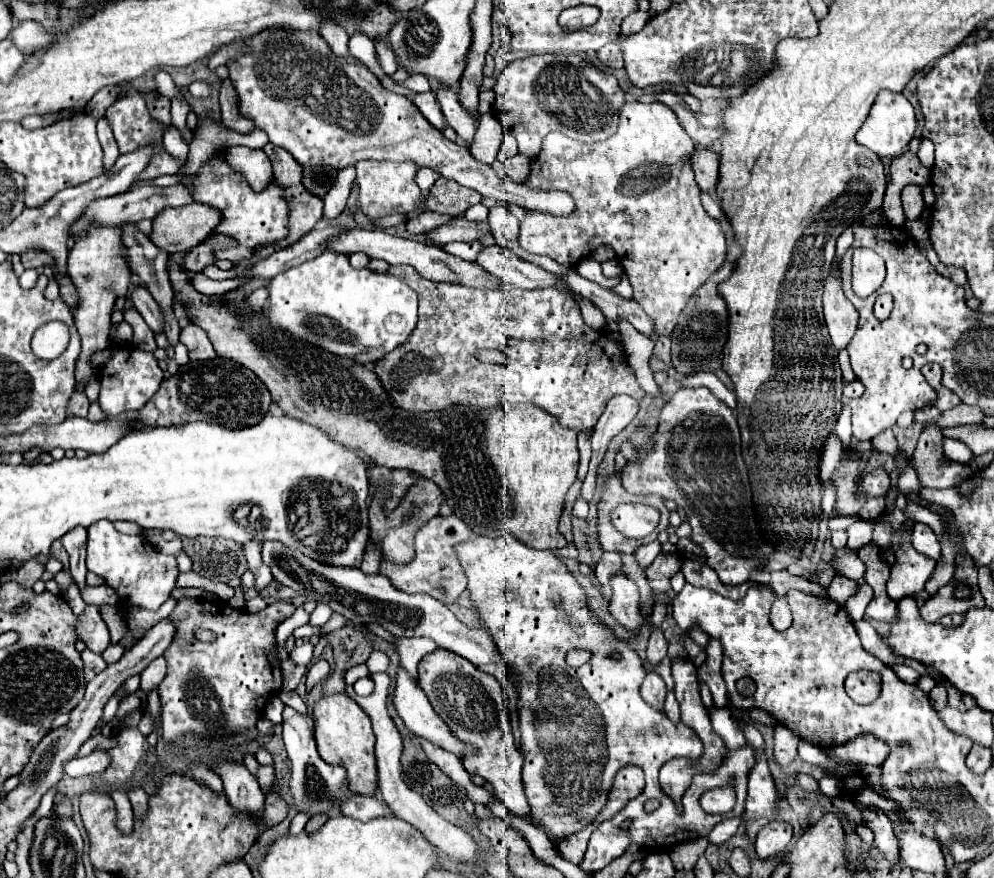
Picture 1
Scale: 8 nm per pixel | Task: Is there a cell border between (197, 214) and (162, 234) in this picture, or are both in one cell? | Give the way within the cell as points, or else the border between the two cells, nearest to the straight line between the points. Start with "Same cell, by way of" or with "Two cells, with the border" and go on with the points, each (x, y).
Same cell, by way of (180, 226)

